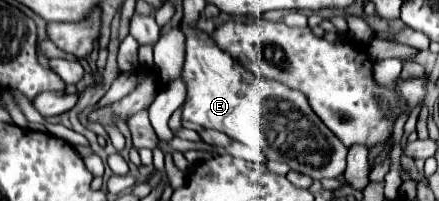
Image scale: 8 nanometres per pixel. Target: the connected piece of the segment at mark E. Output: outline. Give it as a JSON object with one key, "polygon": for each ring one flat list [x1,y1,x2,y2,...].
{"polygon":[[181,22,181,26,187,34,187,54,181,74,187,84,183,120,219,130,231,138,231,144,221,148,221,154,210,152,212,158,233,156,255,162,255,158,263,154,267,170,285,176,291,166,291,170,307,174,313,180,337,178,345,172,347,146,343,146,341,140,335,138,333,132,317,118,301,92,275,80,257,78,253,72,237,64,227,52,217,48,211,36,201,30,193,30,185,22]]}

